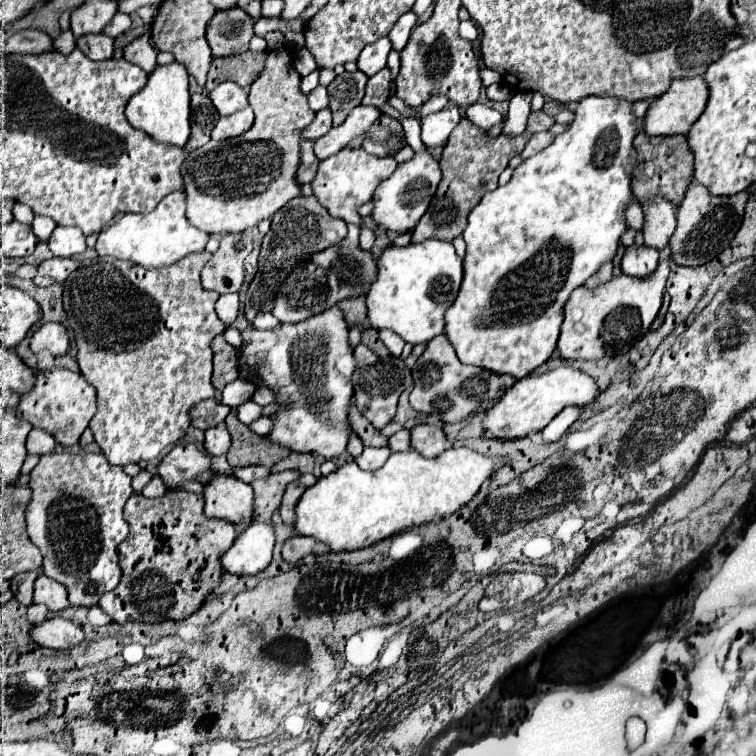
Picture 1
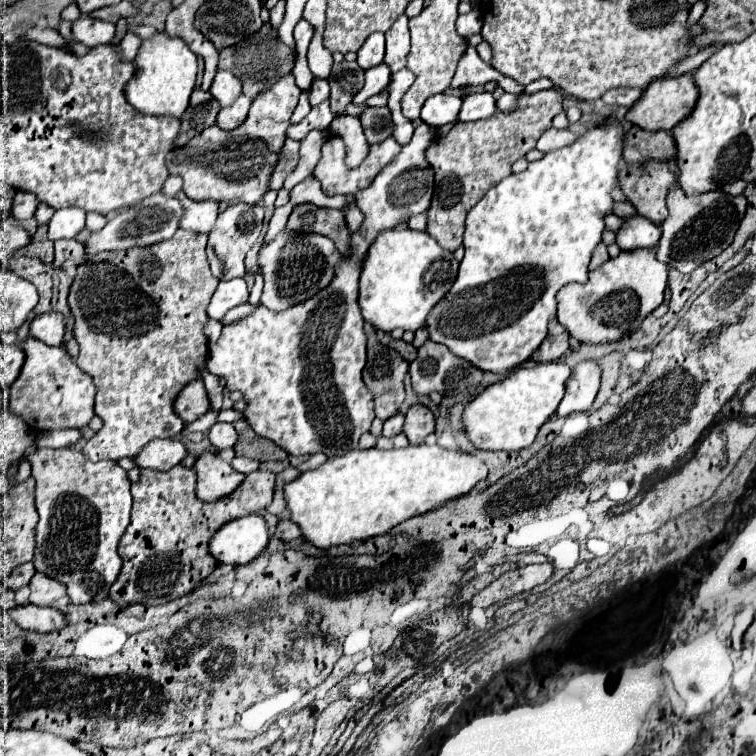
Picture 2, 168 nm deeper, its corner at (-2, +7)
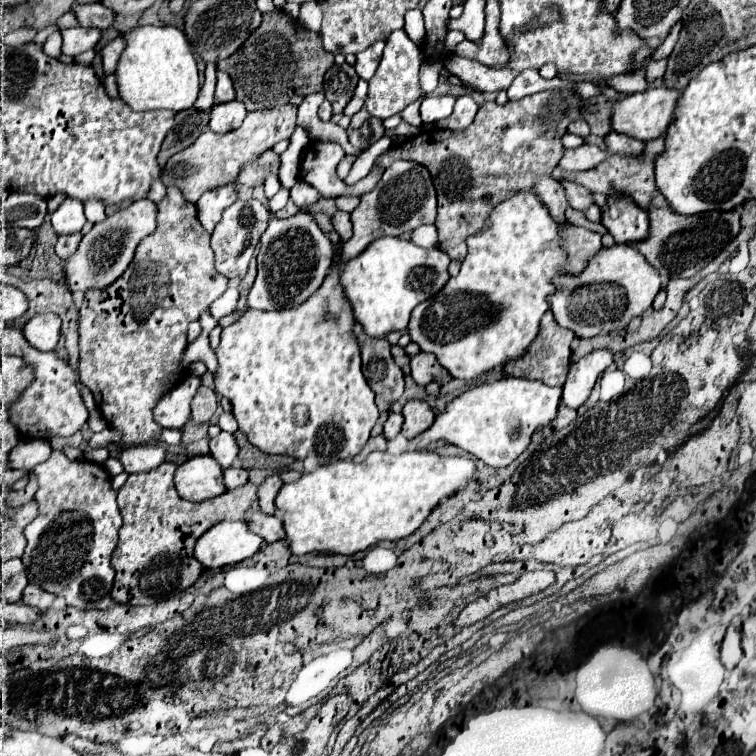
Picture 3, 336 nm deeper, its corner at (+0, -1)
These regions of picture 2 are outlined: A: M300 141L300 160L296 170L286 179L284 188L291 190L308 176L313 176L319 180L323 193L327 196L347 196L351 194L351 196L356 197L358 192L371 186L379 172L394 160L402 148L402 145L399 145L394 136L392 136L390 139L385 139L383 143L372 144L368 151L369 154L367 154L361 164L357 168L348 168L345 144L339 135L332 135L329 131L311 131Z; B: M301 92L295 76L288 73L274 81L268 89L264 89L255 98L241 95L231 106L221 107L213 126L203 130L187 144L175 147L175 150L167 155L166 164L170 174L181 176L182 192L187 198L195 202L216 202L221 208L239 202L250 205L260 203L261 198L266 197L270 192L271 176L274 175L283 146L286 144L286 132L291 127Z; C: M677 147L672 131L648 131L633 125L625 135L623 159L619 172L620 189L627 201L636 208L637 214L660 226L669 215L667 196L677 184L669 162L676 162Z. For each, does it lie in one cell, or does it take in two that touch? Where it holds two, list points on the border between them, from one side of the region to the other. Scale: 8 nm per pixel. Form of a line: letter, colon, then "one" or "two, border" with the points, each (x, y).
A: two, border (329, 133), (322, 144), (320, 157), (312, 171), (312, 175)
B: two, border (252, 98), (245, 119), (236, 127), (224, 130), (216, 122)
C: two, border (623, 161), (630, 164), (643, 163), (649, 159), (664, 159), (668, 163)

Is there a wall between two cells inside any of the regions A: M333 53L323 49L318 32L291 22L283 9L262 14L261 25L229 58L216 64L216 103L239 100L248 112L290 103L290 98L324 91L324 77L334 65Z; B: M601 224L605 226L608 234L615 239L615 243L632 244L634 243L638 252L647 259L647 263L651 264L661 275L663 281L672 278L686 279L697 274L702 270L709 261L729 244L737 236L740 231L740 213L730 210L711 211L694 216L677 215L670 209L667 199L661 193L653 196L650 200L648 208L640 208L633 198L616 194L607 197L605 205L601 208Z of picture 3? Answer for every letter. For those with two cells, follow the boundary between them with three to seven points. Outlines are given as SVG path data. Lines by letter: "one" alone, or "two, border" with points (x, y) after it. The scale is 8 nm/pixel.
A: two, border (217, 70), (225, 71), (228, 74), (233, 84), (236, 98)
B: two, border (646, 209), (648, 218), (647, 234), (640, 241), (633, 242)

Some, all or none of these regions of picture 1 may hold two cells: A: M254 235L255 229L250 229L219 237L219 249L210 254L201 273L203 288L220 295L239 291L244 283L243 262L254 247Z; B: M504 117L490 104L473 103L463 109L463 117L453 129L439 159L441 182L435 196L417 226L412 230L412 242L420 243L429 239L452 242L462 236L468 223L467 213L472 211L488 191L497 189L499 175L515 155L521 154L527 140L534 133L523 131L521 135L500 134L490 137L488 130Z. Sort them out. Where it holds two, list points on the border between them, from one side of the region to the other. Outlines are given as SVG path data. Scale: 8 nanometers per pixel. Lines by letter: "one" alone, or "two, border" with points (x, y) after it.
A: one
B: two, border (463, 117), (482, 129), (487, 130)

